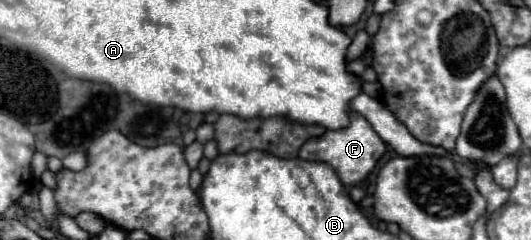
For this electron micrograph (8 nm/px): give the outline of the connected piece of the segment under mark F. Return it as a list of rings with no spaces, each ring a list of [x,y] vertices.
[[[355,111],[349,113],[349,125],[345,129],[337,129],[337,131],[325,131],[321,137],[313,137],[309,139],[301,151],[299,157],[307,159],[307,161],[323,161],[329,163],[343,185],[353,187],[357,183],[361,183],[371,169],[375,167],[375,163],[379,161],[379,157],[385,153],[385,143],[381,141],[381,137],[373,131],[373,127],[367,123],[367,119]]]

